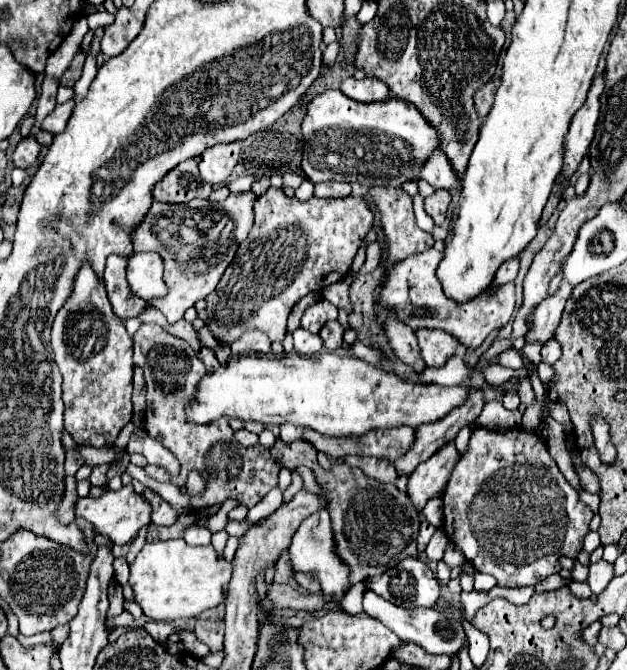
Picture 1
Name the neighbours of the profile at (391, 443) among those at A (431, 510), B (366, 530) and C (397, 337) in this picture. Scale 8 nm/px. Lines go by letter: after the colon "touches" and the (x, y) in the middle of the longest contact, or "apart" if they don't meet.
A: apart
B: touches (309, 444)
C: apart

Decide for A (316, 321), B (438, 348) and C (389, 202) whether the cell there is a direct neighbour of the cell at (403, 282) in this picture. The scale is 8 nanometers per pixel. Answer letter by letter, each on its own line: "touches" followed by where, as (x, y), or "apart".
A: apart
B: touches (443, 330)
C: touches (405, 257)

